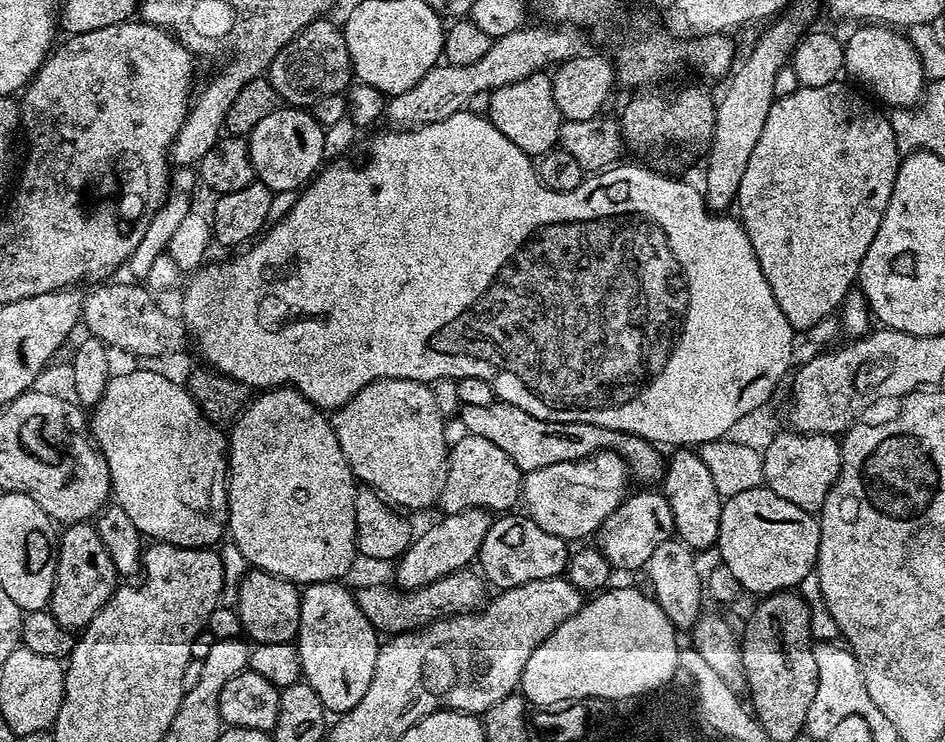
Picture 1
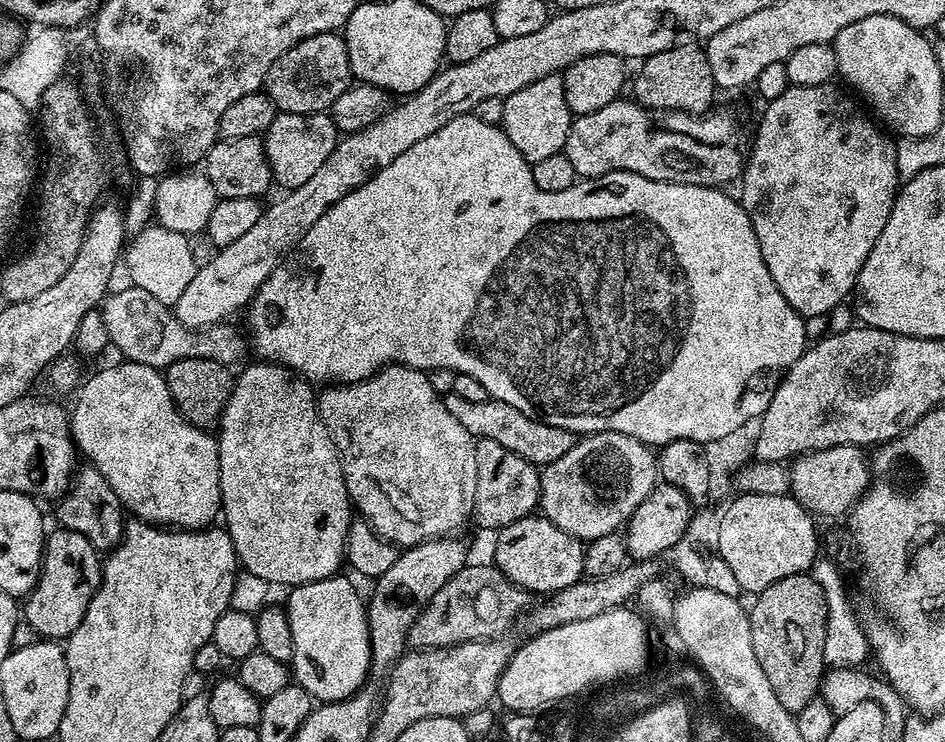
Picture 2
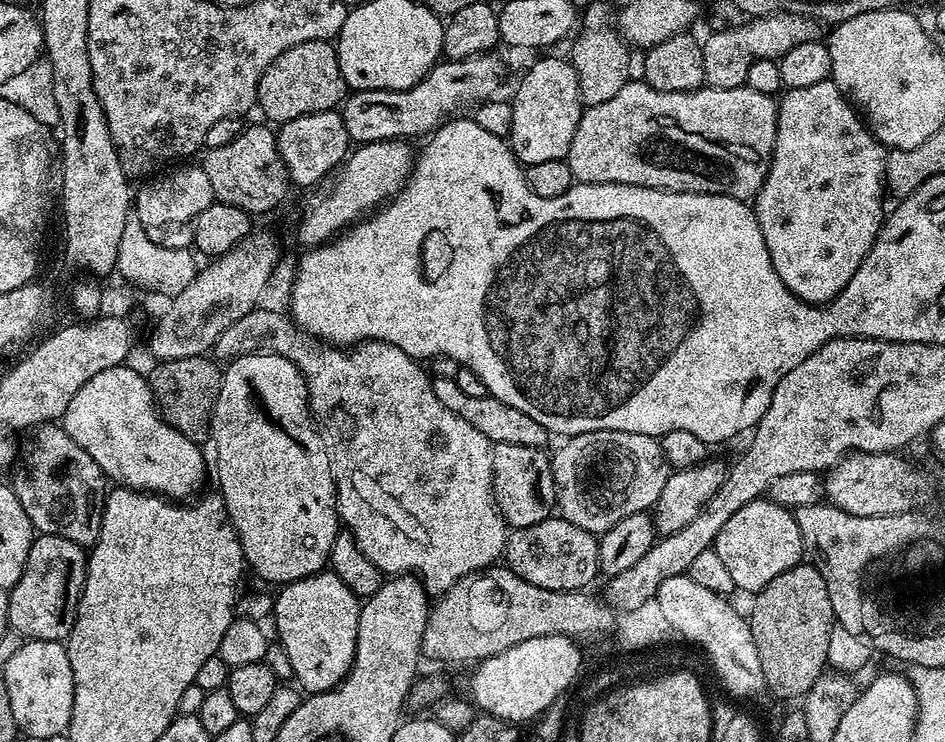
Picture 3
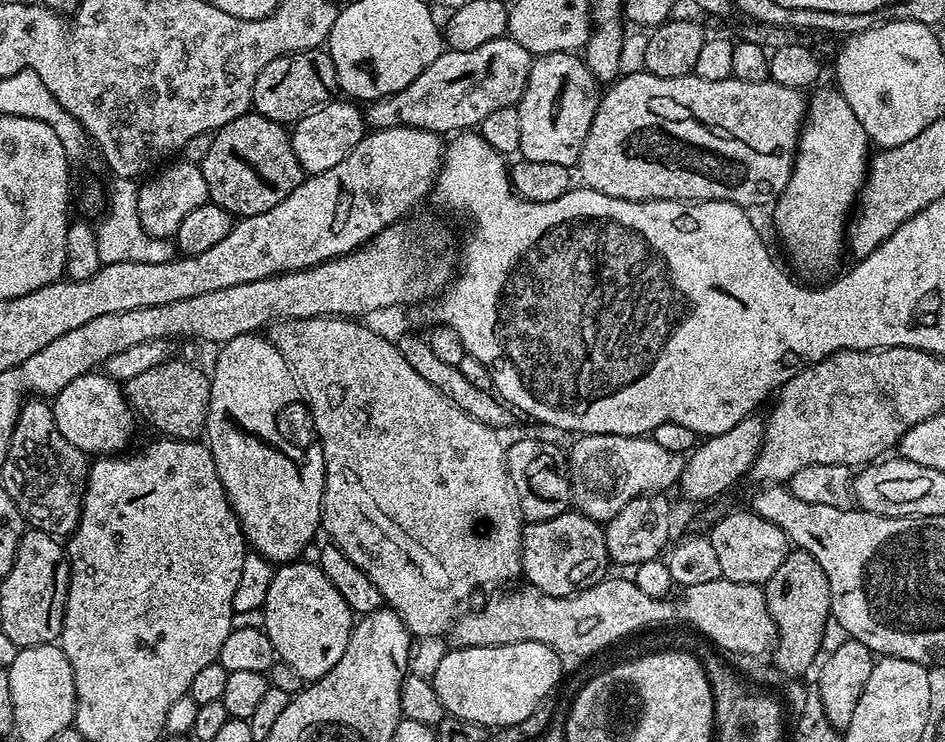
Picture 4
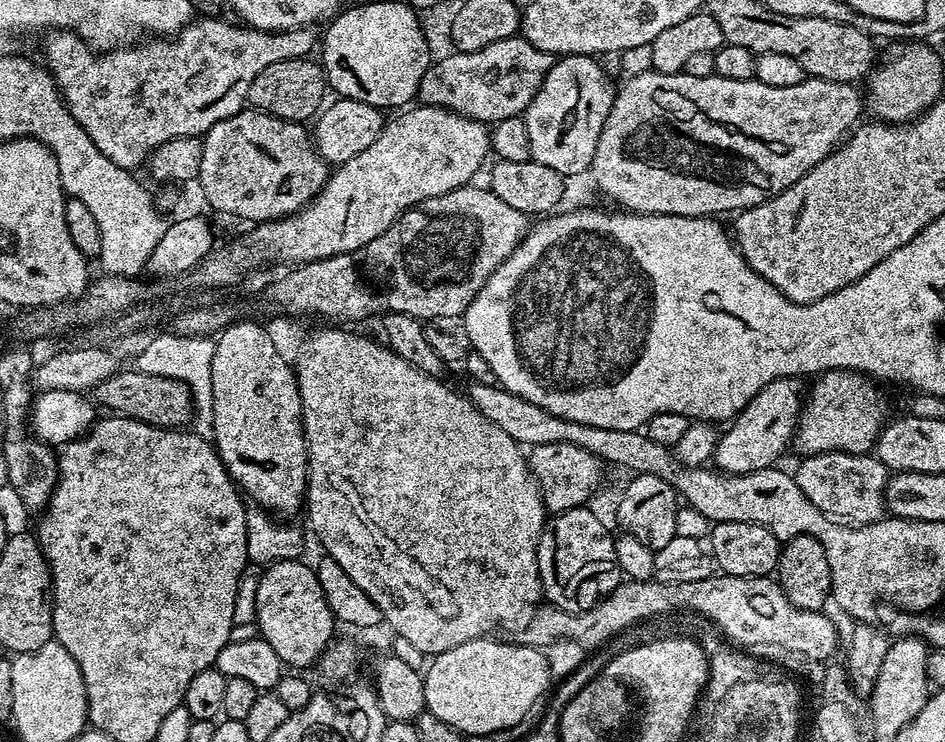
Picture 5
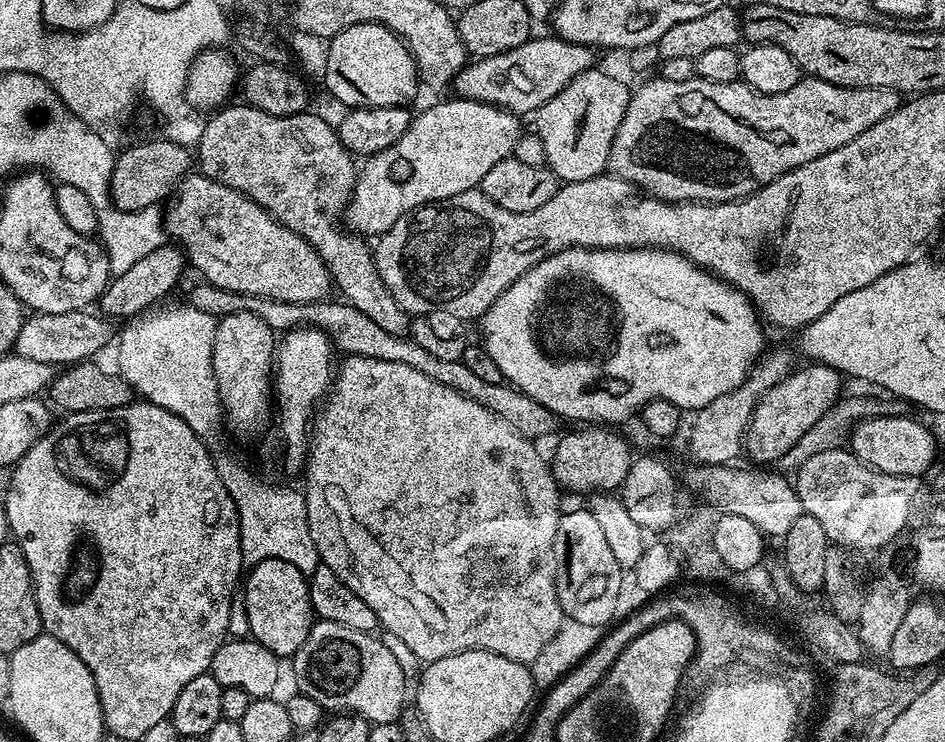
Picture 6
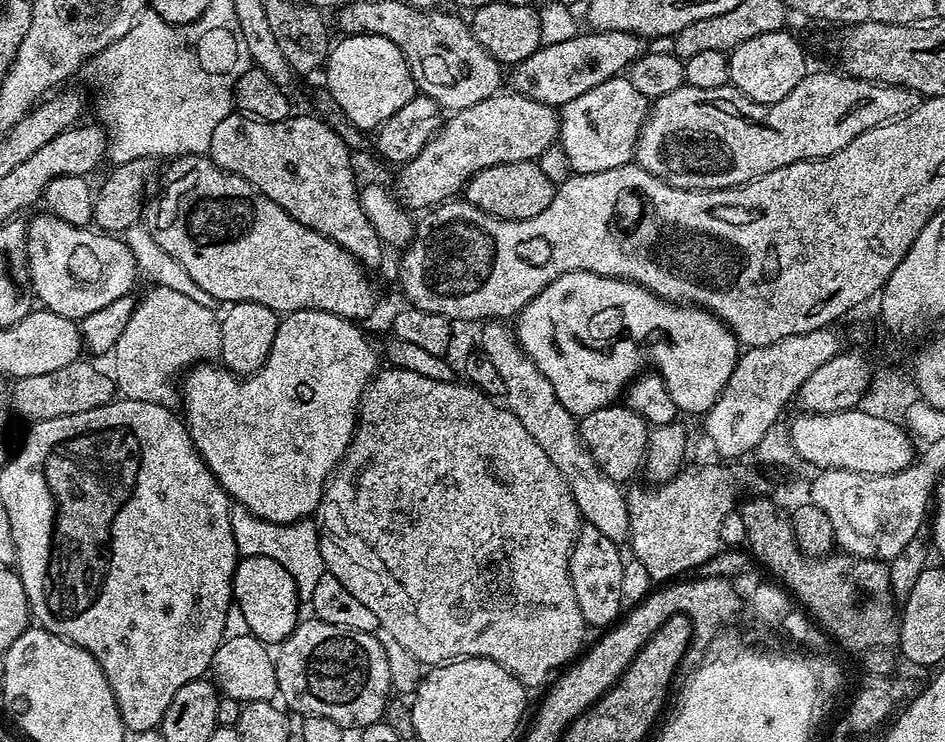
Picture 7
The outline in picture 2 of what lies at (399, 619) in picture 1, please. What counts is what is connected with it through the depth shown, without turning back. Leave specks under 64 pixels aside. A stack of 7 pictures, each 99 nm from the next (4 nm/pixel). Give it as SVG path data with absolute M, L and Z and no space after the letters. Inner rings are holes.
M472 562L460 568L458 574L454 574L454 578L450 578L450 582L446 582L446 586L442 586L442 590L434 594L434 598L430 598L428 605L422 609L416 621L408 628L408 644L413 649L446 648L449 644L458 644L466 640L487 640L499 637L500 631L527 606L530 600L529 593L519 588L514 582L510 582L510 578L506 578L506 574L502 574L495 563L487 563Z

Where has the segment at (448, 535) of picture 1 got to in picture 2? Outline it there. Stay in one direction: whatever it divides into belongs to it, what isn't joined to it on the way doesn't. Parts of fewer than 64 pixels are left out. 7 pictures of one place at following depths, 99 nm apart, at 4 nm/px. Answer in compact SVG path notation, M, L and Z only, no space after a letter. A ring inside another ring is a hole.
M455 535L442 536L438 540L423 540L412 548L403 549L397 555L394 566L386 574L375 577L372 597L366 600L368 614L368 637L372 647L373 673L391 672L392 665L404 655L408 644L408 628L418 614L428 605L430 598L458 574L460 568L469 563L468 548Z

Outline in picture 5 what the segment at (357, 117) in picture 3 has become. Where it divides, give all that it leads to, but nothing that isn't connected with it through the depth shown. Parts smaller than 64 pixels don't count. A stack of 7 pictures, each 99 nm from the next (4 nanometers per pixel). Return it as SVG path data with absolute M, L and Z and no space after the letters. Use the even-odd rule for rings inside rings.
M520 34L502 38L502 42L490 42L490 46L482 50L452 50L449 53L437 64L436 61L429 63L424 71L424 77L420 80L419 103L433 108L448 108L451 112L489 126L527 110L554 63L549 53L538 50L538 46Z

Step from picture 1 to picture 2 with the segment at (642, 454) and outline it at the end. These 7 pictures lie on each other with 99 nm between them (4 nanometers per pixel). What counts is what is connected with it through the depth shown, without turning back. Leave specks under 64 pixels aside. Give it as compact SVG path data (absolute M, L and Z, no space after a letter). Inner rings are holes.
M449 392L444 396L444 405L454 418L458 418L458 422L462 422L462 426L466 426L473 438L498 442L498 446L506 446L510 454L518 454L518 458L526 458L526 462L537 466L558 462L558 458L573 448L578 439L577 433L562 430L562 426L550 426L537 416L522 414L522 410L514 410L514 406L501 400L490 398L486 402L470 402Z

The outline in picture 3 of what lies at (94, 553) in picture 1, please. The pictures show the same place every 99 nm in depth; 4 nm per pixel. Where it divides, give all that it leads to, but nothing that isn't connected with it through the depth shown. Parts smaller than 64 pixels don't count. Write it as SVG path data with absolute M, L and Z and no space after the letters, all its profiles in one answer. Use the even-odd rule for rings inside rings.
M37 535L30 546L30 554L26 554L26 566L22 570L22 578L18 578L13 588L7 589L9 629L17 631L24 640L67 641L70 630L74 626L76 607L84 589L87 569L88 558L81 545L61 536Z

